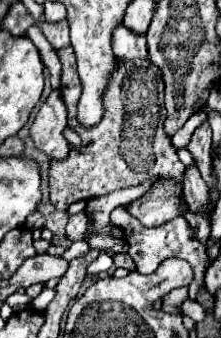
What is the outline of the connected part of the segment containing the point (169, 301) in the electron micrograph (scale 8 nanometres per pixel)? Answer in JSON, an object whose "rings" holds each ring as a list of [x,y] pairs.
{"rings":[[[188,287],[173,289],[163,298],[162,310],[168,313],[181,314],[179,307],[188,298]]]}

